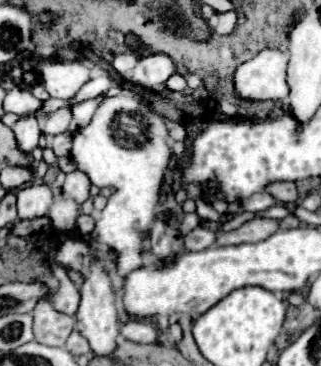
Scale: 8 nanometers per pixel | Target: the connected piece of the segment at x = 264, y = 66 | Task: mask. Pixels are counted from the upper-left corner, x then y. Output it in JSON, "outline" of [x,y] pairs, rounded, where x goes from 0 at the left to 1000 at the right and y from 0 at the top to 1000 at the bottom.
{"outline":[[[826,134],[732,194],[732,243],[769,276],[882,276],[900,265],[894,145]]]}

